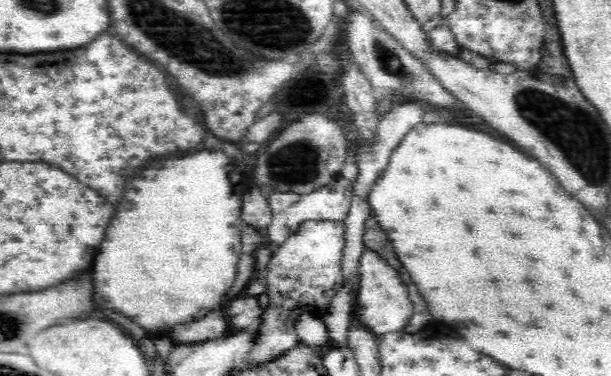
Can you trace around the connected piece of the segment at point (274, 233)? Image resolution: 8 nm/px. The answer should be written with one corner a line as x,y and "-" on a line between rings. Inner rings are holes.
338,176
326,186
318,188
318,190
310,192
310,194
272,192
267,197
270,210
272,211
272,220
267,228
263,230
267,246
273,250
275,246
279,247
298,230
300,224
308,220
344,220
347,217
353,194
352,181
342,176

